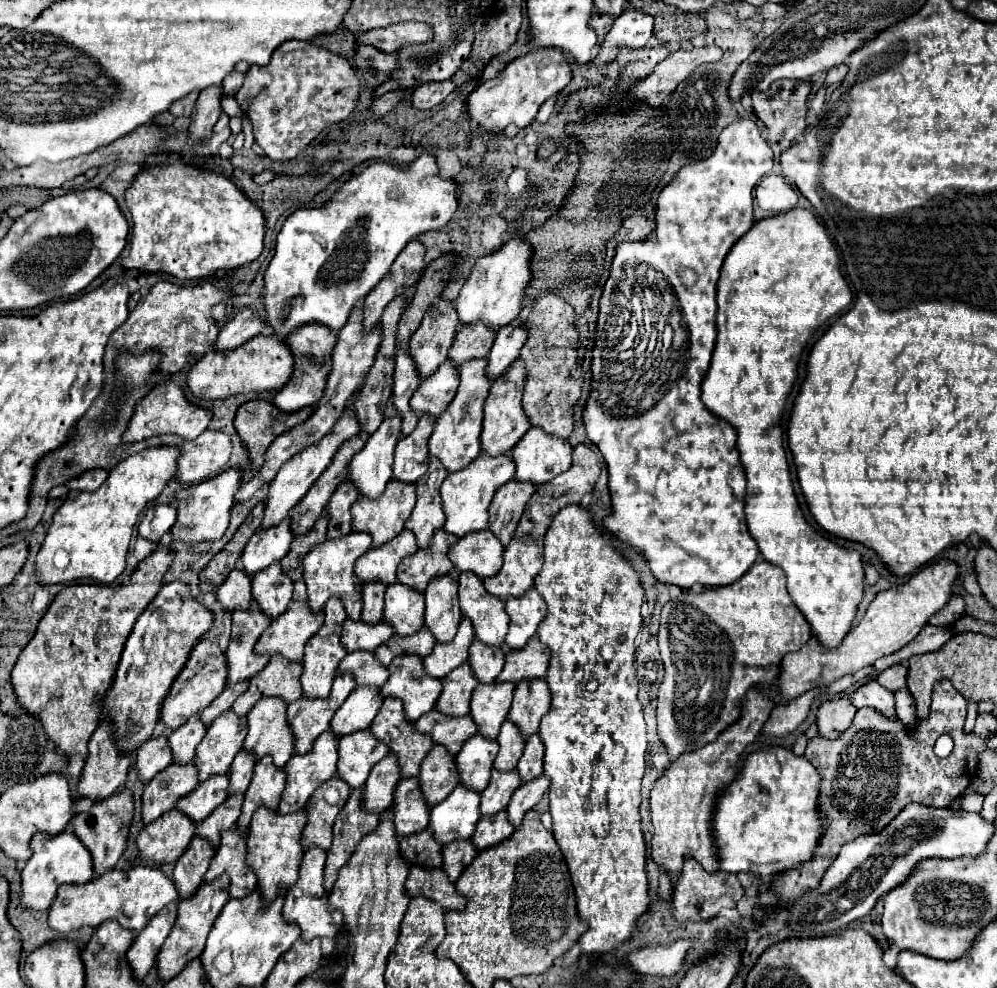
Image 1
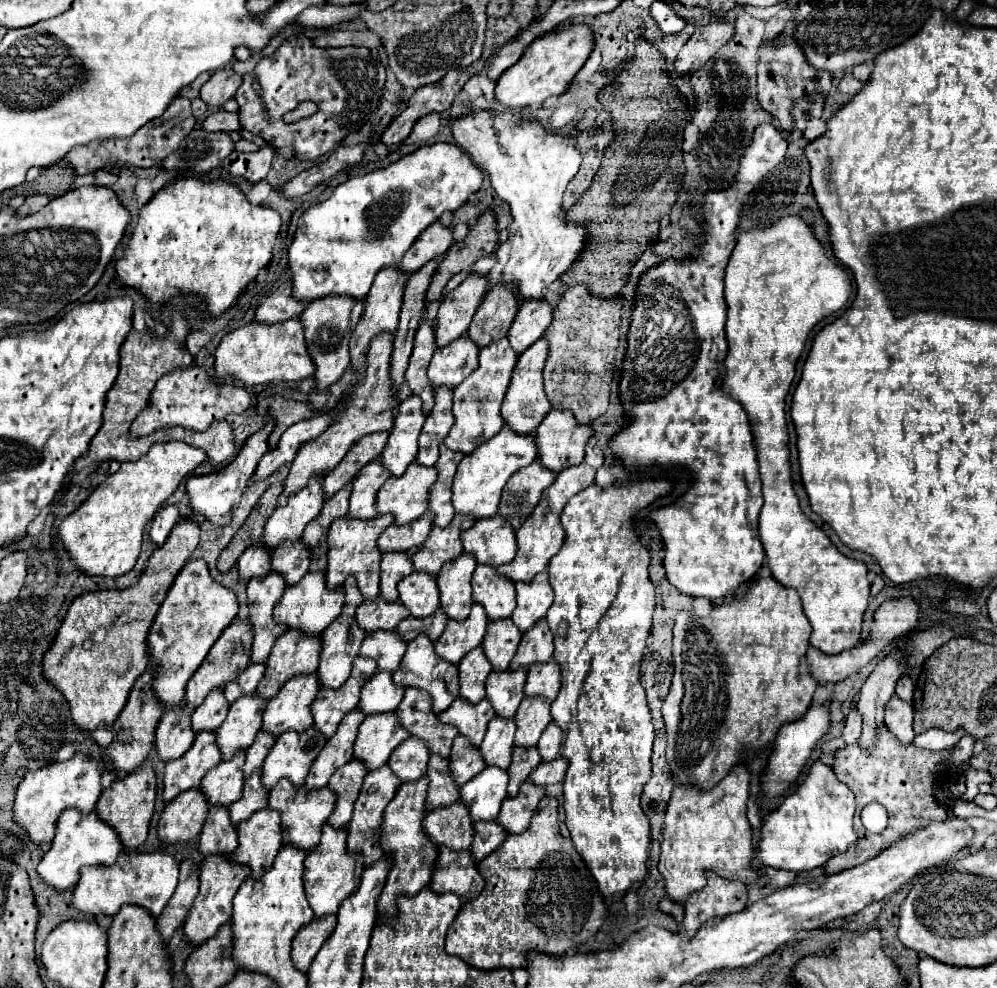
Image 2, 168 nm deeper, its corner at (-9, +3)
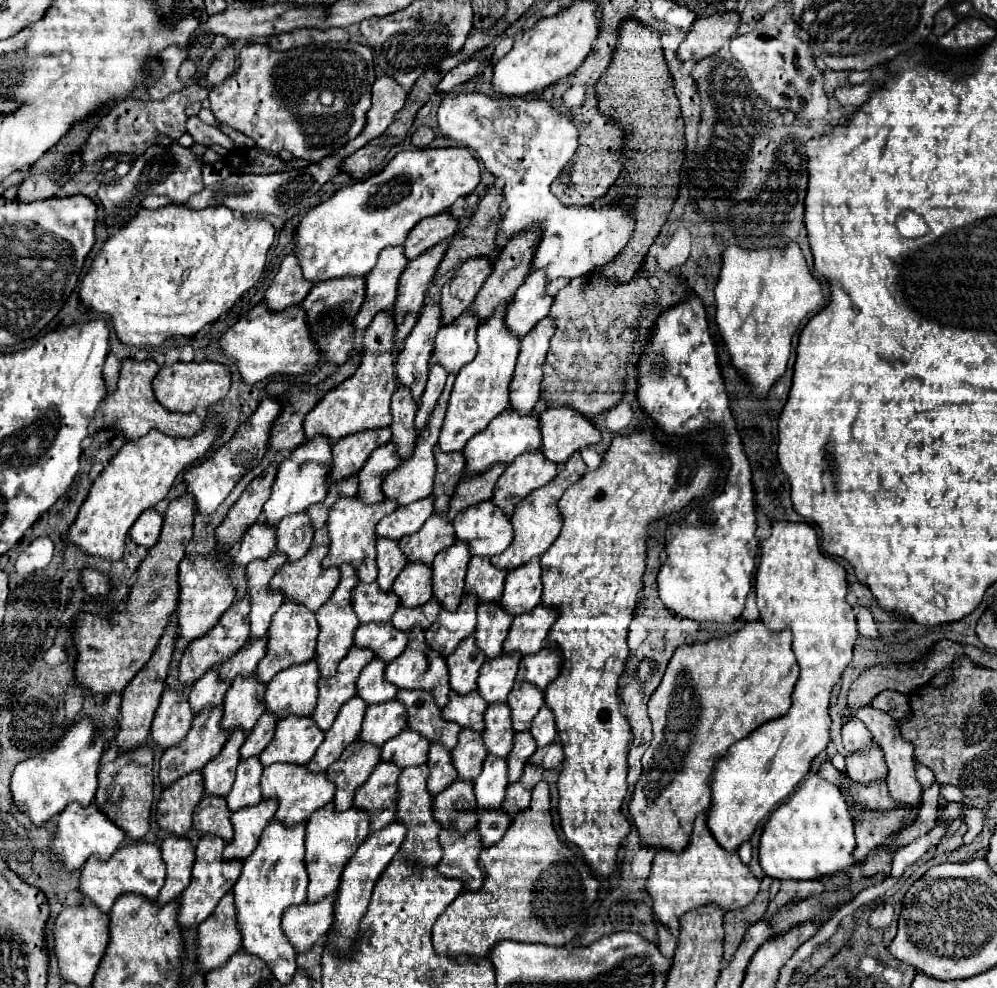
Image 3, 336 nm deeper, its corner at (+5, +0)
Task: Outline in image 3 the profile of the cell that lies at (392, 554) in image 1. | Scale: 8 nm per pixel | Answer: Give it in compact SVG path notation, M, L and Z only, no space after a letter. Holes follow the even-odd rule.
M426 497L422 501L408 505L408 507L398 507L394 513L386 515L378 523L376 531L380 537L398 541L404 535L416 533L432 513L434 513L434 497Z

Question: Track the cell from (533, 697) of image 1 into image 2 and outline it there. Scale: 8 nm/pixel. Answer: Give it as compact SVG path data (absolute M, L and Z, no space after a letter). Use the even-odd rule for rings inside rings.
M554 660L546 664L532 664L528 668L528 678L524 686L524 694L530 698L542 696L546 700L554 700L560 690L560 668Z

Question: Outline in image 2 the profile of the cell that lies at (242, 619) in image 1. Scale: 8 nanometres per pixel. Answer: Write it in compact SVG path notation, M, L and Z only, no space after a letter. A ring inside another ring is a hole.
M270 572L266 580L252 580L252 584L248 584L248 622L254 632L250 660L254 664L266 662L272 646L286 632L272 620L272 610L282 598L284 588L286 582L274 572Z

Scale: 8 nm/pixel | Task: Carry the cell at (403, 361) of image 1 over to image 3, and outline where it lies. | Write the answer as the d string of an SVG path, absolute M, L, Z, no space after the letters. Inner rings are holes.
M430 303L422 309L412 333L404 339L402 351L396 357L396 377L412 391L418 401L424 393L430 357L434 351L434 337L442 327L442 309L438 303Z

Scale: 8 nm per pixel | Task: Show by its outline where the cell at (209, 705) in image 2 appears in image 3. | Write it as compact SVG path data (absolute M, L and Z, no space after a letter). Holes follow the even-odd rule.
M210 669L204 677L200 677L192 689L190 689L190 707L194 713L198 713L204 707L216 707L224 701L226 691L230 689L230 685L226 681L220 679L218 669Z

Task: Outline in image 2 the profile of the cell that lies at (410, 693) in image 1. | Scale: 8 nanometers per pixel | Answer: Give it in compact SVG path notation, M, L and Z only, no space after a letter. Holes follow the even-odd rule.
M418 636L408 644L408 650L400 662L400 668L392 674L392 680L396 686L420 688L428 692L432 696L434 714L444 712L458 698L458 668L454 668L452 664L444 664L444 660L438 660L434 652L434 644L428 640L428 636Z

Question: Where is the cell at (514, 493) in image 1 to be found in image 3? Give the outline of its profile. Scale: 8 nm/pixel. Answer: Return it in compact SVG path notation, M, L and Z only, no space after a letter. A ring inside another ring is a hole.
M532 451L516 457L498 479L492 501L510 517L516 503L538 487L550 483L558 473L558 465L550 463L542 451Z

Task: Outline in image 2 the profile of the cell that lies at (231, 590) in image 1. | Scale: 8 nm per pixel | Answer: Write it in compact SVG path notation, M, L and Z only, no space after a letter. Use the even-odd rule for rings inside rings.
M262 544L250 546L240 558L238 558L238 578L250 582L252 578L262 580L270 572L270 554Z

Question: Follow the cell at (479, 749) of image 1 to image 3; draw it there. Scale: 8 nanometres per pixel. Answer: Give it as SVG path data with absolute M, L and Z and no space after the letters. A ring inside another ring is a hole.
M490 703L484 719L486 719L486 729L482 735L488 753L506 757L512 751L514 743L514 729L508 703Z

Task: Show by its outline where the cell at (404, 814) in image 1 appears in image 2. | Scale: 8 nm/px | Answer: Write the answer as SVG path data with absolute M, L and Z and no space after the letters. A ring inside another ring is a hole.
M432 754L428 760L426 776L430 780L426 796L426 812L432 812L436 806L450 806L458 800L458 790L454 788L450 774L446 772L446 758Z

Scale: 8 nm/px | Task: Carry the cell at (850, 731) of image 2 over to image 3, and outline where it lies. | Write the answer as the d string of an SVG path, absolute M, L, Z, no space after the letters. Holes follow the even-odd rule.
M850 719L842 727L842 739L848 753L864 753L872 745L872 733L860 719Z

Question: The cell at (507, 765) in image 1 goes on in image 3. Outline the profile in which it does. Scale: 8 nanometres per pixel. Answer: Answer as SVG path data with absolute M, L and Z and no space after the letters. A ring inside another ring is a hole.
M514 683L508 705L512 709L512 725L514 731L528 731L532 717L544 705L544 693L532 683Z

